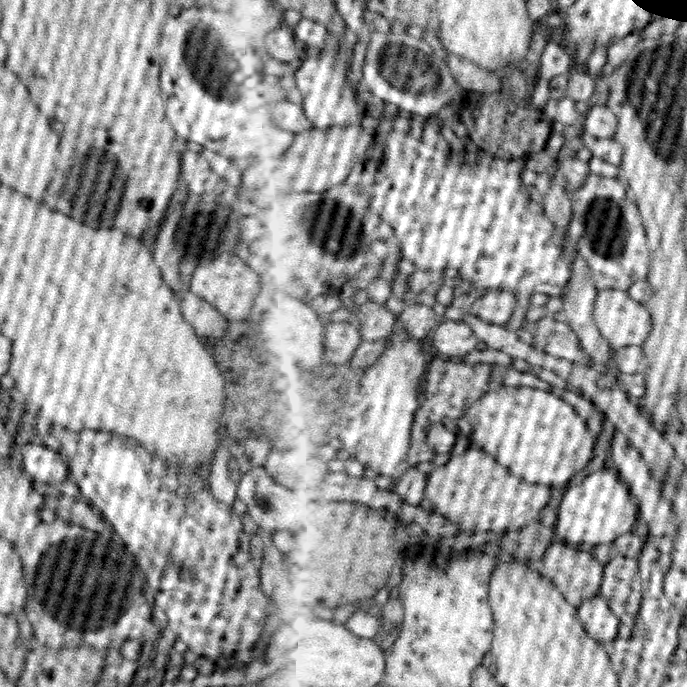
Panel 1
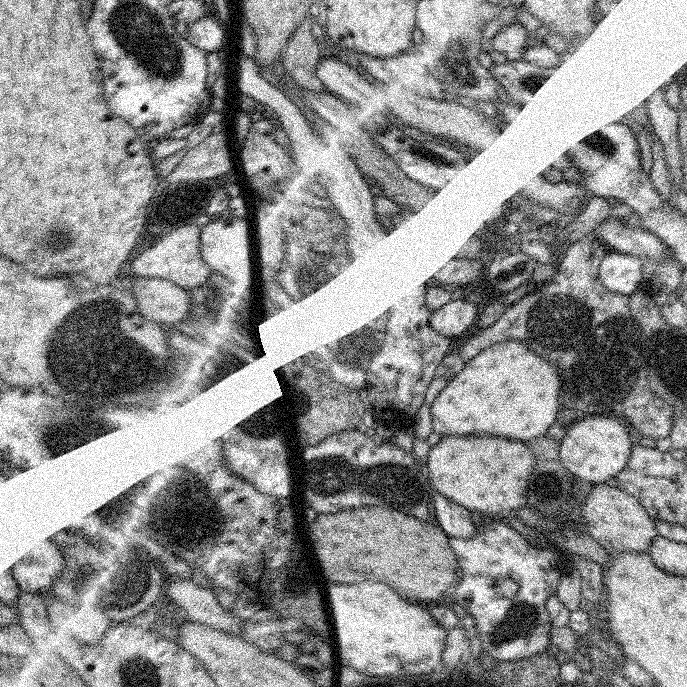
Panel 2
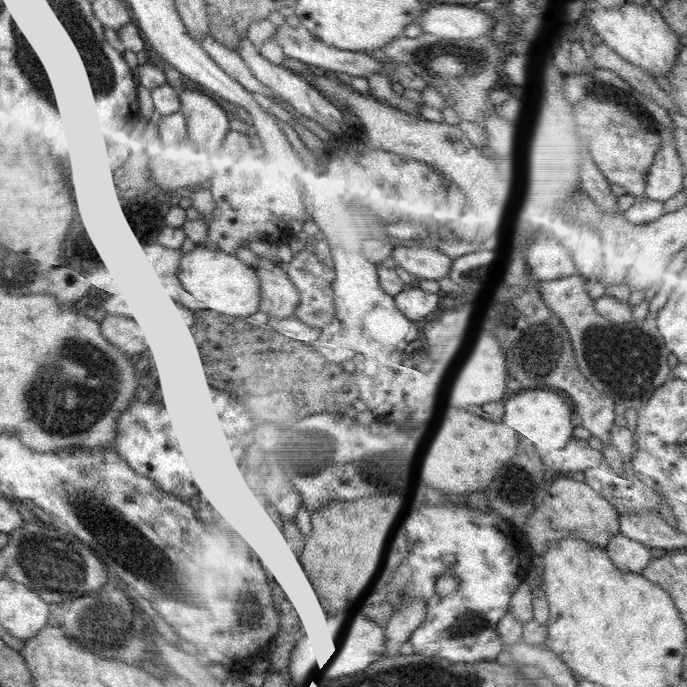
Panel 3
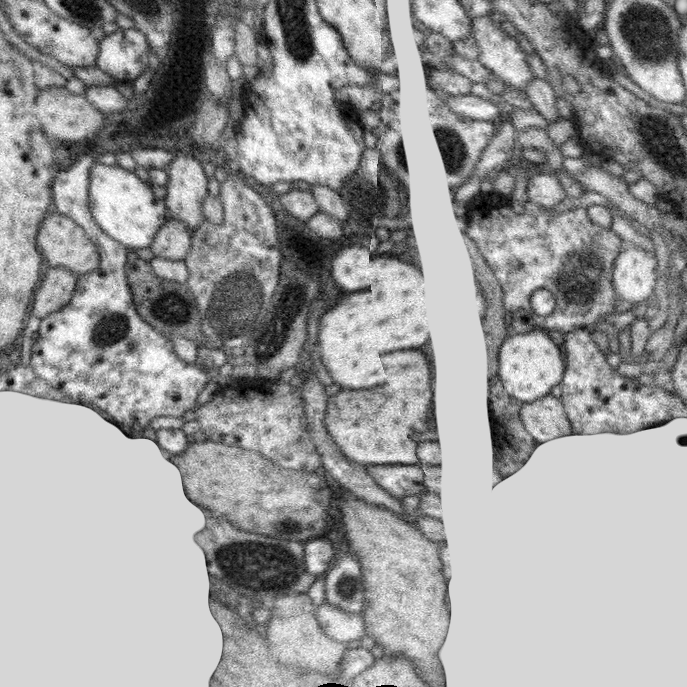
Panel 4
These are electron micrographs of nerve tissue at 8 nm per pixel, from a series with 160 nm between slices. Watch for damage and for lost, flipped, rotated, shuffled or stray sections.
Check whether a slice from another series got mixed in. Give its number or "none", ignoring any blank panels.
none

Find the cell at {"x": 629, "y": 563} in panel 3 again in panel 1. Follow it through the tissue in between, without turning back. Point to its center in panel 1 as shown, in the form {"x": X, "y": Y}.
{"x": 597, "y": 619}

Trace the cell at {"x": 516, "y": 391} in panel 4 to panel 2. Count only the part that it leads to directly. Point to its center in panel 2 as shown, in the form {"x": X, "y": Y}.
{"x": 597, "y": 450}

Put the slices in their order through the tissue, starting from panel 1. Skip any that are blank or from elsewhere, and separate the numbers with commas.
1, 3, 2, 4

